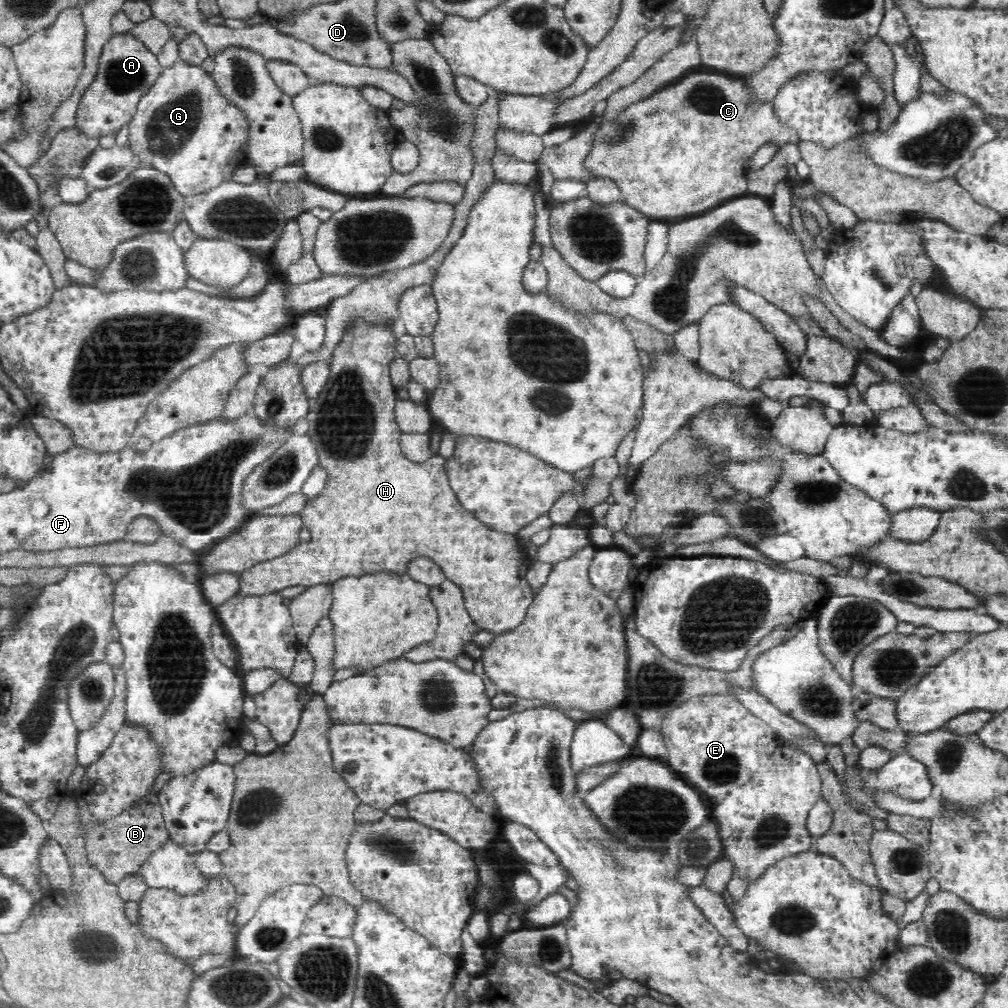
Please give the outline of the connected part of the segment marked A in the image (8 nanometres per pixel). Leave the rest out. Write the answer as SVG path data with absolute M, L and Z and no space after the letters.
M128 33L114 34L101 50L96 80L84 92L77 106L75 127L88 138L116 134L124 124L129 124L132 120L139 100L152 88L163 70L157 55L137 38Z

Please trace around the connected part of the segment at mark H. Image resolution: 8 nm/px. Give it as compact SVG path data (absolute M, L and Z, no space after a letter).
M364 319L354 321L345 331L342 340L335 346L331 355L330 376L328 382L323 386L322 392L317 396L317 402L312 406L312 410L308 411L307 418L310 420L310 438L314 438L314 447L318 452L318 466L324 468L328 473L328 482L326 488L315 498L308 500L304 509L298 514L304 526L311 532L311 539L308 542L298 544L294 550L288 554L268 562L262 562L252 566L250 570L239 573L239 596L262 596L263 594L276 593L283 588L291 586L314 586L316 584L327 583L340 580L344 577L361 577L368 573L396 573L398 576L405 576L406 569L414 558L430 558L435 565L440 566L446 580L454 582L463 592L463 599L466 610L472 617L474 624L479 630L487 630L495 635L502 634L508 630L516 628L525 618L528 607L532 604L532 589L526 580L526 572L530 570L530 561L522 548L520 539L517 539L512 533L500 532L482 524L476 517L466 510L456 497L456 494L450 487L448 474L445 469L446 459L442 456L431 457L426 463L414 463L412 460L405 458L401 452L400 438L403 434L398 425L396 425L396 417L394 417L394 407L396 404L396 389L391 383L392 377L389 364L396 357L396 335L392 331L392 327L388 325L372 325Z

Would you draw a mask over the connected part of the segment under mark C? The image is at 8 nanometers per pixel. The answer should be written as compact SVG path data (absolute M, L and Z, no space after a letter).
M698 72L697 74L685 75L684 78L676 81L670 86L661 88L659 91L653 92L653 95L647 96L645 99L639 100L634 104L626 107L613 121L604 119L593 134L592 148L583 160L583 167L587 168L589 174L594 174L594 178L608 178L616 181L618 187L622 191L622 201L626 205L632 205L632 208L644 214L646 217L654 221L662 222L678 222L684 221L688 217L705 213L707 210L720 205L724 201L728 201L733 197L740 197L747 193L746 175L748 170L745 169L745 162L752 158L752 155L767 142L776 143L780 146L786 143L799 144L800 140L796 131L790 128L786 123L774 114L773 103L757 102L756 94L749 90L749 84L743 82L743 79L732 80L730 76L723 74L706 74L706 72Z

